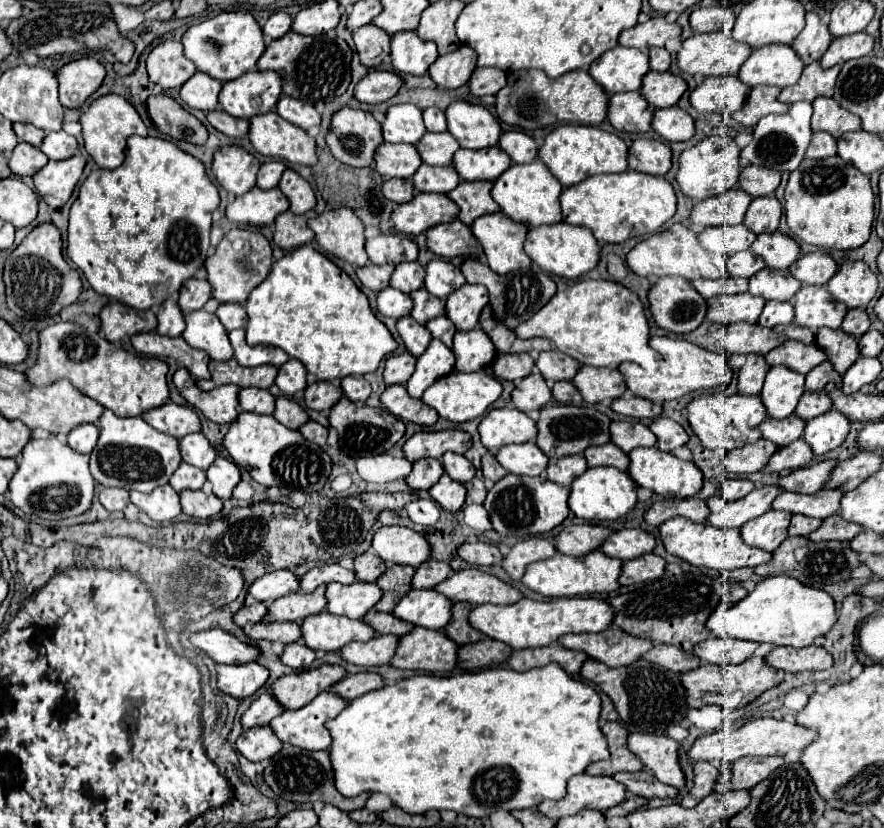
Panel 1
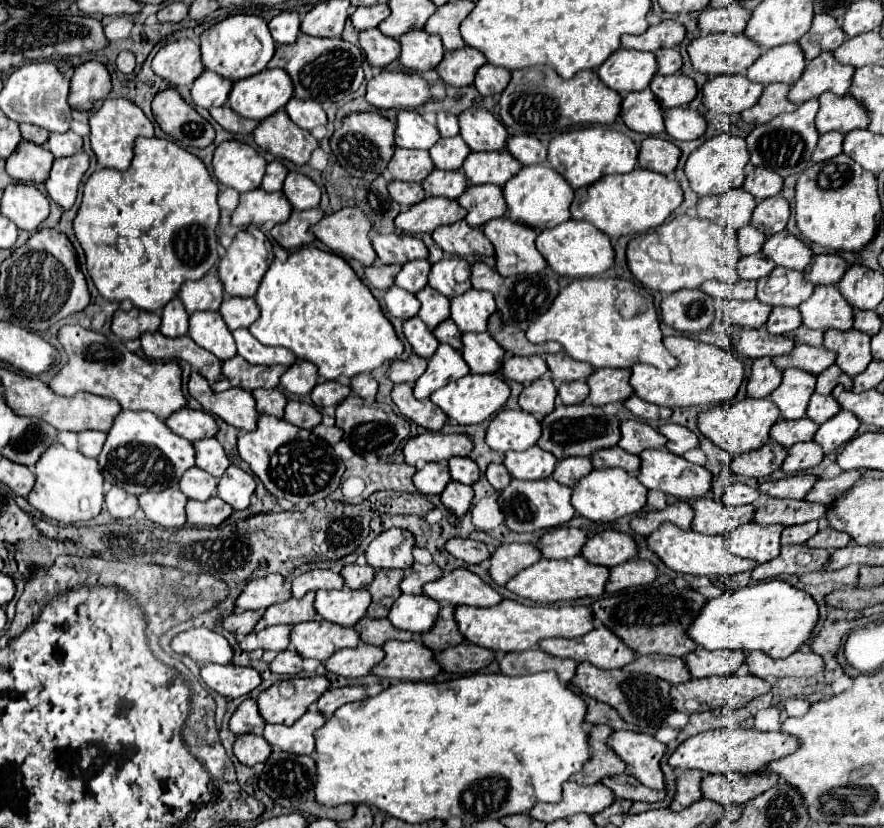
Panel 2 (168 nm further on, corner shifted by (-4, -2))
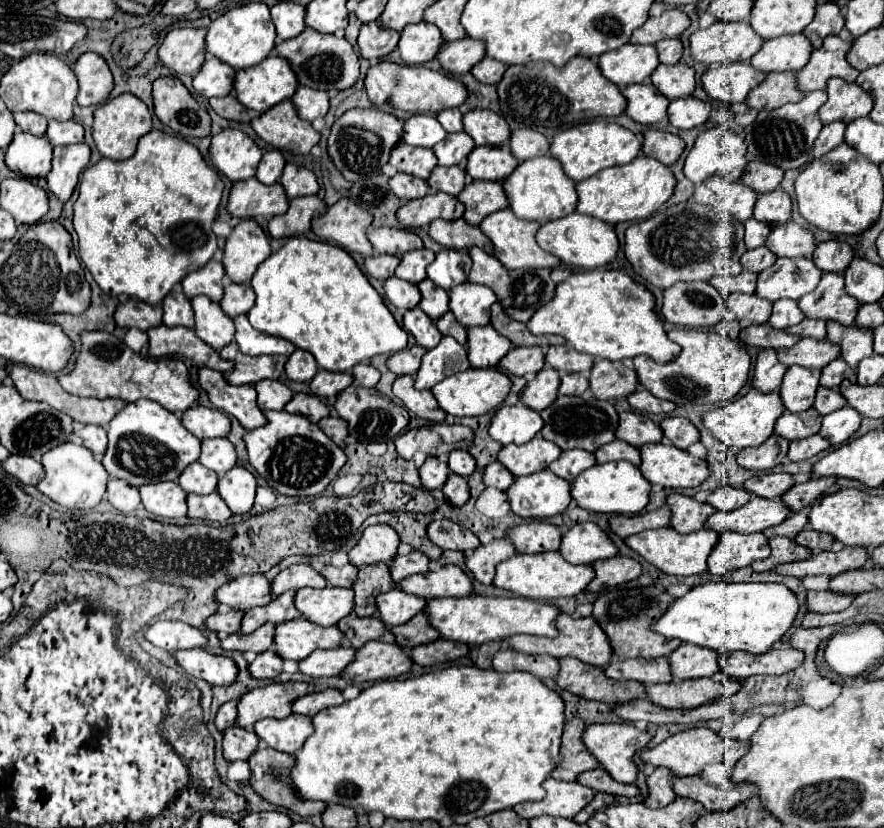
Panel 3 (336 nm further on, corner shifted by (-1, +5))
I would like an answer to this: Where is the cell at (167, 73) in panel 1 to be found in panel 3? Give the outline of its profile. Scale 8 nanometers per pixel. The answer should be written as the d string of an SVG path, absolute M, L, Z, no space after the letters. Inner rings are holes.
M171 29L161 47L159 59L173 73L195 75L205 61L207 29Z

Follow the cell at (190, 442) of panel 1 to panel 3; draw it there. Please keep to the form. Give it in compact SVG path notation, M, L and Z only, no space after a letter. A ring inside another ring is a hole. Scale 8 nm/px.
M207 439L201 441L201 457L199 463L203 463L207 469L215 471L217 475L227 473L237 463L235 447L227 439Z

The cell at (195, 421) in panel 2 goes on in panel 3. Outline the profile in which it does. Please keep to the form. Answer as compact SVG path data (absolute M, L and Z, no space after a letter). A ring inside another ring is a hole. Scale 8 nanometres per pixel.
M193 405L181 417L187 431L191 431L199 439L209 437L227 437L231 431L231 419L217 409L207 409L203 405Z

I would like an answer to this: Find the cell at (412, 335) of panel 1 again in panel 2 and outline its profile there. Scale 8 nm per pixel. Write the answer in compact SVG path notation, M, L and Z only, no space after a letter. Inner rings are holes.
M418 316L406 320L402 330L404 330L404 336L406 336L406 340L410 342L412 350L414 350L418 356L430 358L430 356L436 352L438 340L434 338L432 330L428 330L426 324L422 324L422 320L420 320Z

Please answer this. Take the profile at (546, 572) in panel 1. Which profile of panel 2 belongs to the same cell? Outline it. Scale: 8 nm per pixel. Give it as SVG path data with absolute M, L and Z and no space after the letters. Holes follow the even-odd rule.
M574 556L574 558L566 558L566 560L542 558L536 564L532 564L532 566L524 568L522 572L518 572L518 576L514 576L506 584L506 588L510 592L522 596L522 598L530 598L530 600L540 602L540 604L576 600L576 598L586 598L586 596L600 598L604 594L604 586L608 582L608 576L610 576L610 568L590 564L582 556Z

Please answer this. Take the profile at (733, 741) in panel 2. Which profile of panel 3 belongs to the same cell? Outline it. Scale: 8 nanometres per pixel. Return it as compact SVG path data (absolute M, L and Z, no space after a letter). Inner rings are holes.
M695 727L695 729L685 729L679 731L675 735L671 735L669 739L665 739L663 743L655 745L653 749L645 749L641 753L641 761L647 765L655 765L655 767L665 767L671 771L673 777L687 777L687 775L697 775L701 773L701 769L709 763L715 761L723 761L727 757L729 765L735 765L735 761L739 757L743 757L743 753L747 753L747 741L739 743L735 739L723 739L719 737L715 731L705 729L705 727Z

